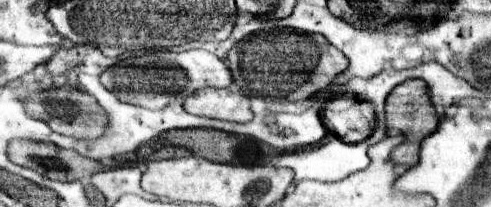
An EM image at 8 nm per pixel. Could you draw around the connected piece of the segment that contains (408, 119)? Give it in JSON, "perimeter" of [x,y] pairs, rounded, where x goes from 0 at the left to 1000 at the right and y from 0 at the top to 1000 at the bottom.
{"perimeter":[[[831,382],[794,440],[794,459],[786,469],[786,633],[823,652],[823,681],[798,729],[798,787],[802,797],[843,807],[851,787],[855,681],[868,652],[876,652],[876,633],[888,633],[888,614],[892,614],[892,556],[876,498],[872,420],[864,391]]]}

